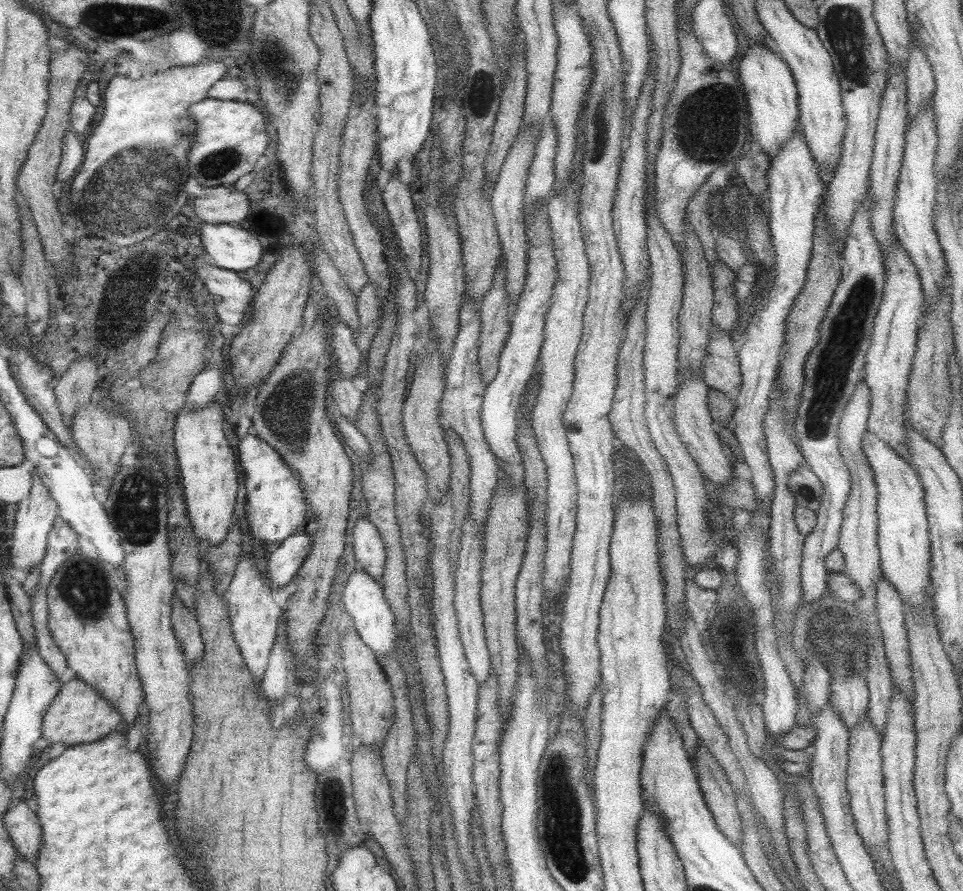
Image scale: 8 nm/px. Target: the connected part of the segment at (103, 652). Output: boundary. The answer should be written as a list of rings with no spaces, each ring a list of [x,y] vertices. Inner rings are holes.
[[[74,555],[68,558],[65,562],[62,562],[56,568],[55,574],[52,576],[51,582],[47,586],[45,592],[45,604],[47,604],[48,617],[47,626],[51,633],[51,638],[57,645],[57,648],[61,651],[61,654],[65,657],[66,668],[74,672],[74,676],[81,682],[90,686],[103,700],[106,700],[121,717],[120,730],[124,734],[126,730],[133,724],[135,718],[138,717],[138,710],[140,710],[140,704],[142,703],[143,691],[136,673],[134,665],[134,644],[132,641],[132,634],[129,630],[128,620],[126,619],[126,608],[124,607],[121,596],[117,593],[116,583],[118,582],[118,575],[113,568],[105,568],[101,563],[95,561],[95,559],[89,559],[88,557],[80,557]]]

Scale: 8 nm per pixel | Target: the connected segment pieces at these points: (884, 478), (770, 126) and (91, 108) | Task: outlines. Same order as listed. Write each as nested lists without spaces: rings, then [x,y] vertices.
[[[863,432],[861,448],[876,487],[876,545],[882,578],[893,586],[903,605],[922,611],[930,587],[930,544],[923,486],[903,457],[895,456],[892,448],[870,432]]]
[[[749,43],[734,71],[746,98],[749,139],[770,159],[795,131],[799,131],[794,78],[784,60],[770,45],[761,48]]]
[[[92,81],[83,93],[73,95],[69,108],[69,128],[78,137],[83,138],[90,130],[91,120],[102,103],[96,81]]]

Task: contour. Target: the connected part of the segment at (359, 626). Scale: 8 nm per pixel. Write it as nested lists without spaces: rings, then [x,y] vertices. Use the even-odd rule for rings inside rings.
[[[355,568],[348,574],[341,596],[343,611],[345,611],[363,644],[370,648],[378,662],[389,652],[394,650],[393,615],[389,605],[384,600],[380,584],[363,569]]]

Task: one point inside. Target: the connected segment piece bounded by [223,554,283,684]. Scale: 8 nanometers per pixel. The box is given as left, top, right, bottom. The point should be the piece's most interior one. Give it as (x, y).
(252, 615)

